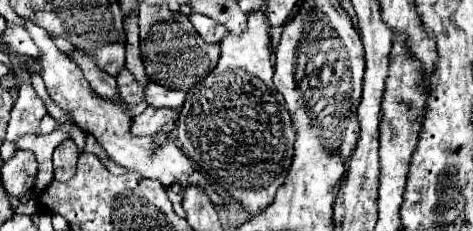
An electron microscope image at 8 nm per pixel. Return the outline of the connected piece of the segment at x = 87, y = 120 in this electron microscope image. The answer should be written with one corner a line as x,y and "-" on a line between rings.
24,19
22,27
30,33
32,41
38,45
40,49
40,57
36,57
36,61
40,63
40,69
42,69
42,79
46,83
46,91
50,95
50,99
62,107
72,119
74,123
88,131
90,135
96,137
96,141
104,147
104,151
108,153
108,157
126,167
126,169
132,169
132,171
138,171
142,173
142,177
150,177
150,179
158,179
162,181
162,185
170,187
174,181
178,181
182,185
182,189
190,183
194,185
202,185
204,191
208,193
208,197
212,199
212,203
216,205
222,205
224,199
206,185
202,173
198,173
196,169
192,169
188,157
180,151
180,147
174,143
174,139
168,137
168,141
162,145
162,147
154,147
152,143
152,137
130,137
130,121
132,121
132,115
126,113
126,109
118,103
112,103
112,101
106,101
102,97
98,97
92,87
88,85
88,81
84,79
82,75
82,69
78,69
78,65
66,55
62,53
56,43
52,41
52,37
46,33
46,29
34,25
30,19

